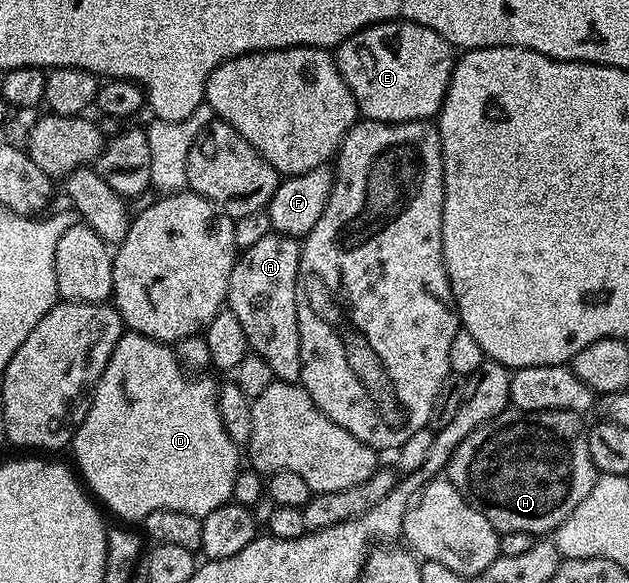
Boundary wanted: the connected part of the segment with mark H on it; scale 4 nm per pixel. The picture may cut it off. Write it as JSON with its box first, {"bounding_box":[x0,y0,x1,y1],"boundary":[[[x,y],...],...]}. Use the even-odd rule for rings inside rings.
{"bounding_box":[447,409,598,537],"boundary":[[[510,409],[487,421],[467,441],[455,449],[447,468],[447,478],[451,485],[469,504],[501,535],[507,533],[527,533],[534,537],[545,537],[556,531],[571,509],[591,493],[593,483],[598,479],[597,466],[591,461],[589,437],[586,424],[581,424],[582,416],[574,411],[518,411]]]}

